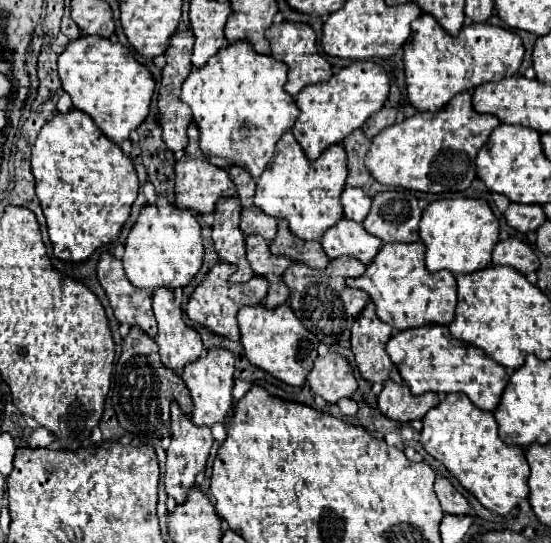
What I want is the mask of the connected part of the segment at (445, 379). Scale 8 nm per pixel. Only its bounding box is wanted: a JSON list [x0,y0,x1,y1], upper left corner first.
[386,325,508,411]

